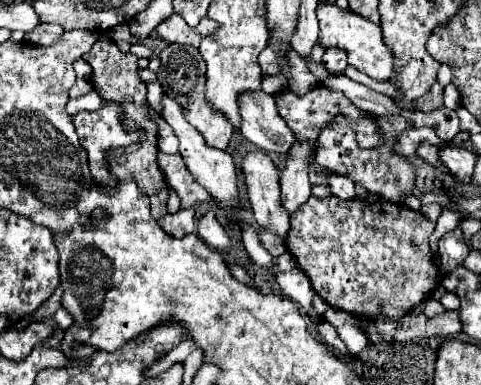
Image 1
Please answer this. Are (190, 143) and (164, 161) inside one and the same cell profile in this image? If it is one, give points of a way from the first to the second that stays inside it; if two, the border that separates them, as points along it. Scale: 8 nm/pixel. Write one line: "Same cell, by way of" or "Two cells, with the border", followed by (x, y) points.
Two cells, with the border (179, 151), (184, 163), (187, 165), (188, 171), (212, 196), (212, 202)

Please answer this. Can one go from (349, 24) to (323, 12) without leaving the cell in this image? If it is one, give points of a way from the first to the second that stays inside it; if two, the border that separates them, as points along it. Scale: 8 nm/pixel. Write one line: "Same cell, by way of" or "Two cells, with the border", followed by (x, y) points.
Same cell, by way of (335, 21)

